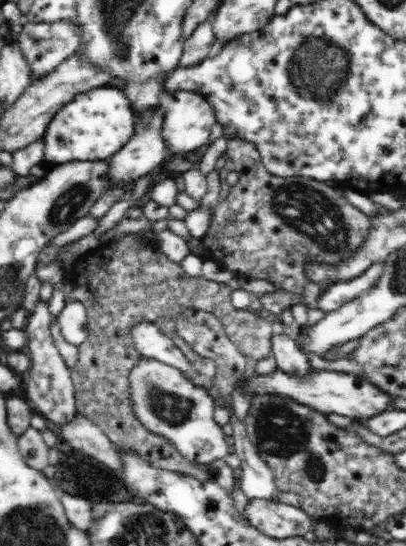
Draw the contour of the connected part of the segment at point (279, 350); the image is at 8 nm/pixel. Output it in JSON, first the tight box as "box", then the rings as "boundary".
{"box":[271,332,311,374],"boundary":[[[274,332],[271,335],[271,344],[272,356],[281,370],[300,371],[300,373],[306,374],[311,369],[308,358],[288,334]]]}

